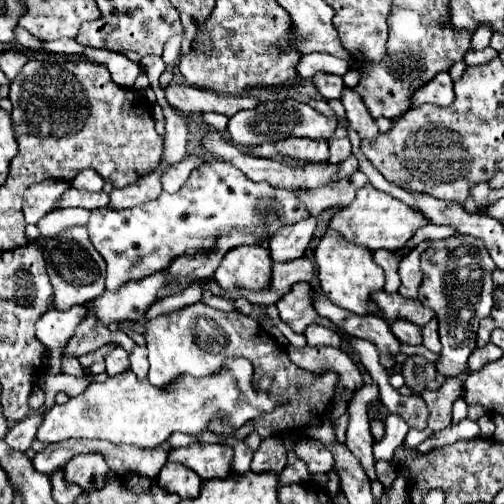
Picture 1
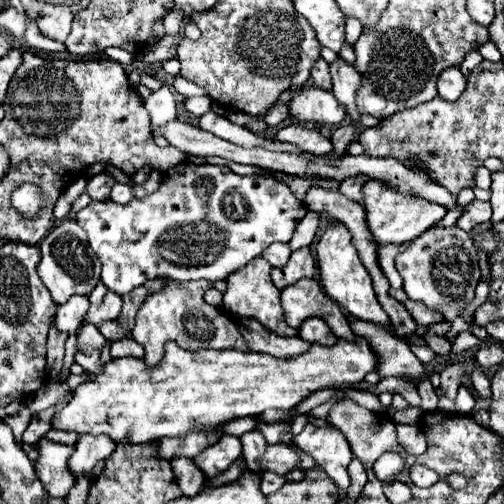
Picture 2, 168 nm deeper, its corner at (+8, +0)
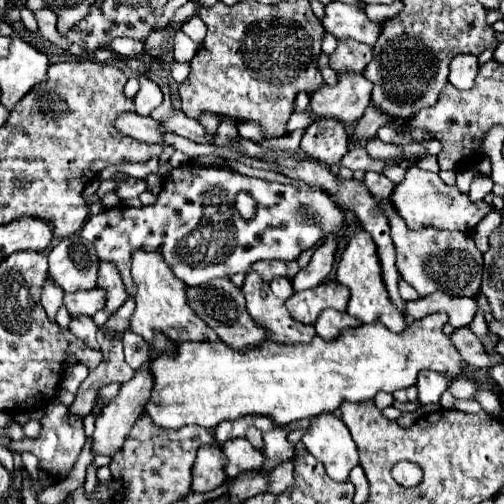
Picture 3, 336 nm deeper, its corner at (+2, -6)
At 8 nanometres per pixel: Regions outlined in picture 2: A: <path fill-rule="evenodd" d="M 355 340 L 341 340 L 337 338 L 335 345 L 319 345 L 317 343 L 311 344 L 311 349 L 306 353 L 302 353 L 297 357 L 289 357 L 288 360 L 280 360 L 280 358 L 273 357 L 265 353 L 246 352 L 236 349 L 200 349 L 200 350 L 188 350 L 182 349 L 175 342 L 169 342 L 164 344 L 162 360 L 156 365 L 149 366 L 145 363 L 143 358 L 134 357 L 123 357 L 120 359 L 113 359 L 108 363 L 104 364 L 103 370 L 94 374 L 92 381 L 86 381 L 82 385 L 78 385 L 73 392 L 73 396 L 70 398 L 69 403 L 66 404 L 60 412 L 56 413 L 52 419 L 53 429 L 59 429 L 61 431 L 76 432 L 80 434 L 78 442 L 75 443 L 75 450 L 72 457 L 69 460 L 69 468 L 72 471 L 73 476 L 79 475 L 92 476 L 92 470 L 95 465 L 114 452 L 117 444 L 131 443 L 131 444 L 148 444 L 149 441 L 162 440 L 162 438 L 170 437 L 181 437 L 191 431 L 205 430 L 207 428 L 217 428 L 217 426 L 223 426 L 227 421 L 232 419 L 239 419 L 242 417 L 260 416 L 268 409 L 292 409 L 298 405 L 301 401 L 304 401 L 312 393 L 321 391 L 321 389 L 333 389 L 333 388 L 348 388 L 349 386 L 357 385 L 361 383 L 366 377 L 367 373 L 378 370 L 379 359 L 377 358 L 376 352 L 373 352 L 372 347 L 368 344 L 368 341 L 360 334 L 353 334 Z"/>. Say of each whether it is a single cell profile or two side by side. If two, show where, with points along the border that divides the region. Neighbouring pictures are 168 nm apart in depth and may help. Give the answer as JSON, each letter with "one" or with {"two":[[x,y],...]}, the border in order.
{"A":{"two":[[80,436],[83,433],[103,434],[109,436],[117,443]]}}

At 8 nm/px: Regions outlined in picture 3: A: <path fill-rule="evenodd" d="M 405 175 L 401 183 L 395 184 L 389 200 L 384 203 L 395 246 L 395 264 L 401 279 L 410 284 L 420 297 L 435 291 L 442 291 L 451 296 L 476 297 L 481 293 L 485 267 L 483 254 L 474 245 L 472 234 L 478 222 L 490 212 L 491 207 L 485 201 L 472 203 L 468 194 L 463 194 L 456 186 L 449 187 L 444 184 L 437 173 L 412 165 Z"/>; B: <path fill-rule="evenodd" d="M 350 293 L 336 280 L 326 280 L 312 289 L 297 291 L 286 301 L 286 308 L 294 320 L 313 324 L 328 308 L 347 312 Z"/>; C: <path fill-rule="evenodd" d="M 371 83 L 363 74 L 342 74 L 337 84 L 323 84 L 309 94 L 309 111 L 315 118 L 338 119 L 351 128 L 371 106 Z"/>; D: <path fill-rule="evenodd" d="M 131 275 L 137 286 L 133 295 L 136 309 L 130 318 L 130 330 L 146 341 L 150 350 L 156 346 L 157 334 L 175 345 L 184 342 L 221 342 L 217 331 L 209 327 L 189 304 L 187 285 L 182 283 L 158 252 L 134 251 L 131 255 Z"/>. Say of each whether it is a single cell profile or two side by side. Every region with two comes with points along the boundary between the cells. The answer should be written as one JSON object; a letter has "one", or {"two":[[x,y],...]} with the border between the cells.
{"A":{"two":[[388,200],[394,211],[412,230],[432,227],[440,230],[460,230],[471,235]]},"B":"one","C":"one","D":"one"}

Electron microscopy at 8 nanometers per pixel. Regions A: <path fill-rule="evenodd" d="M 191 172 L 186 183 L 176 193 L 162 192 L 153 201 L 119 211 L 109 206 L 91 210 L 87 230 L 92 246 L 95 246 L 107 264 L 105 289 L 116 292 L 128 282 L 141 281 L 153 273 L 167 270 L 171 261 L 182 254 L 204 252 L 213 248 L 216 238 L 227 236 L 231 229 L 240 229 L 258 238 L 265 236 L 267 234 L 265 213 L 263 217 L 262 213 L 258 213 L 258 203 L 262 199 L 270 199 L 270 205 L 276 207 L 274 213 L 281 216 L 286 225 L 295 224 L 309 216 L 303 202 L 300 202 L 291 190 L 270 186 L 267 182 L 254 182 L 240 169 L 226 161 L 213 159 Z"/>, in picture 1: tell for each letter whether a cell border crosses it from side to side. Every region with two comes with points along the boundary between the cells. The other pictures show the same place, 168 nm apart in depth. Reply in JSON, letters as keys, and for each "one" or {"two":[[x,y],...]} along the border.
{"A":"one"}

